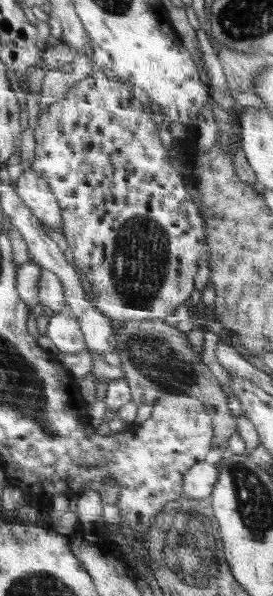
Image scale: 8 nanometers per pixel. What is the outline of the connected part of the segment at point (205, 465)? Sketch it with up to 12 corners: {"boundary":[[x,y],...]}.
{"boundary":[[216,463],[193,464],[182,495],[209,498],[219,481]]}

